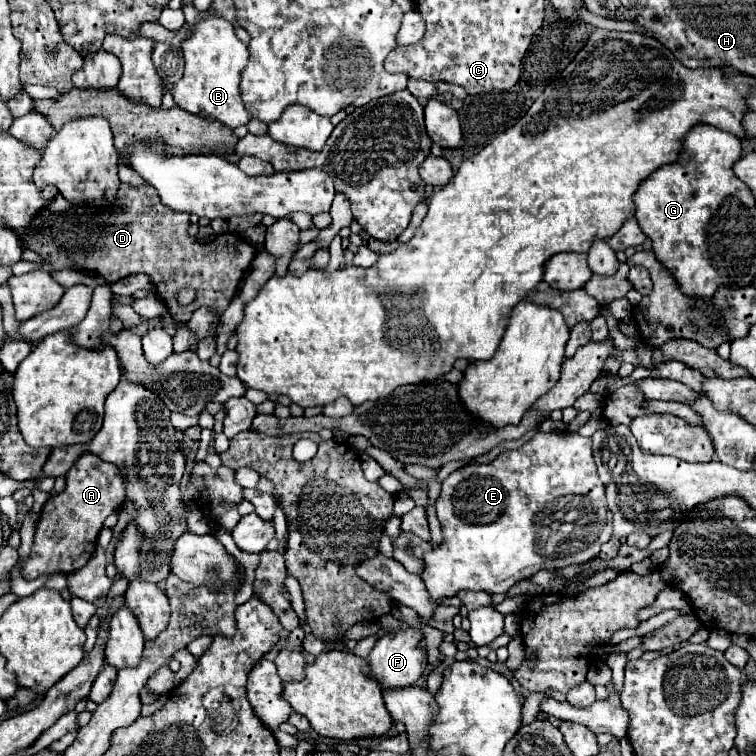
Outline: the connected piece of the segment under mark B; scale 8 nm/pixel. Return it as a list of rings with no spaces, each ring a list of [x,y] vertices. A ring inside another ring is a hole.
[[[193,3],[184,6],[183,13],[185,20],[193,24],[191,38],[181,44],[181,50],[185,56],[185,74],[173,86],[173,90],[168,89],[161,80],[163,87],[162,107],[171,109],[174,106],[179,106],[181,110],[185,110],[189,114],[217,120],[231,130],[241,126],[241,124],[247,124],[251,120],[251,116],[245,110],[241,94],[239,94],[241,72],[245,68],[245,62],[249,60],[247,45],[235,36],[231,22],[227,22],[225,18],[217,18],[217,16],[199,18],[197,16],[198,10],[193,6]]]

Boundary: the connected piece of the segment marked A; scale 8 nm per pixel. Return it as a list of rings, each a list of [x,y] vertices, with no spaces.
[[[95,454],[79,456],[65,474],[65,480],[65,490],[51,496],[41,510],[33,550],[21,570],[25,580],[33,580],[43,574],[71,574],[81,570],[95,552],[97,534],[103,528],[105,518],[117,512],[125,502],[125,480],[119,474],[119,468],[103,462]]]

